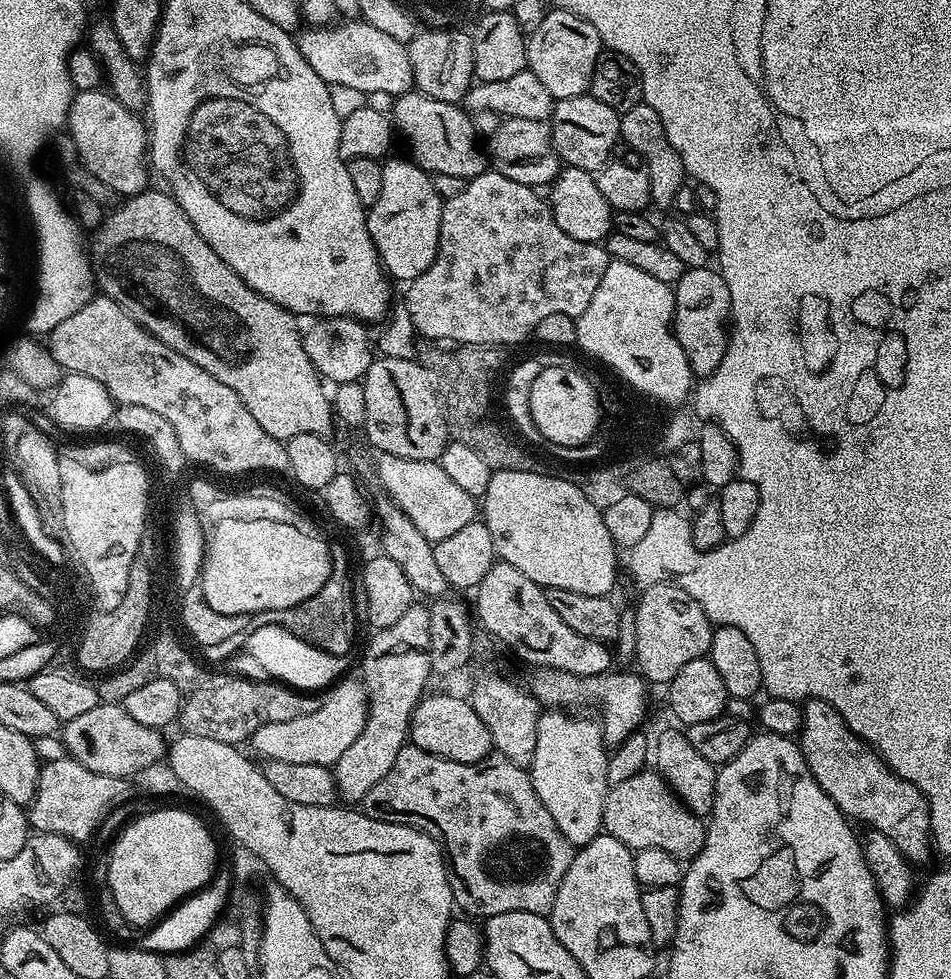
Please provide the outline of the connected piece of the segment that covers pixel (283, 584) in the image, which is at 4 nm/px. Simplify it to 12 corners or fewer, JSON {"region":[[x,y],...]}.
{"region":[[216,528],[198,581],[218,614],[312,599],[330,578],[323,535]]}

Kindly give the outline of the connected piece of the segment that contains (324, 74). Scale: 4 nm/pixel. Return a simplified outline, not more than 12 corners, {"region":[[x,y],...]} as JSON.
{"region":[[362,19],[298,43],[330,86],[403,96],[407,47]]}

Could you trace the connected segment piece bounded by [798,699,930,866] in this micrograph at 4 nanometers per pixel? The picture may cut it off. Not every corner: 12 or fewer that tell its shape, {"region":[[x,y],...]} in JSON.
{"region":[[821,700],[798,733],[814,782],[913,865],[928,803]]}

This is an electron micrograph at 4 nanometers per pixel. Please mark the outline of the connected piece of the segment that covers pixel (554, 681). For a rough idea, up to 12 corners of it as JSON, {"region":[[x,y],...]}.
{"region":[[533,671],[530,691],[552,710],[600,707],[605,745],[644,720],[645,681]]}

